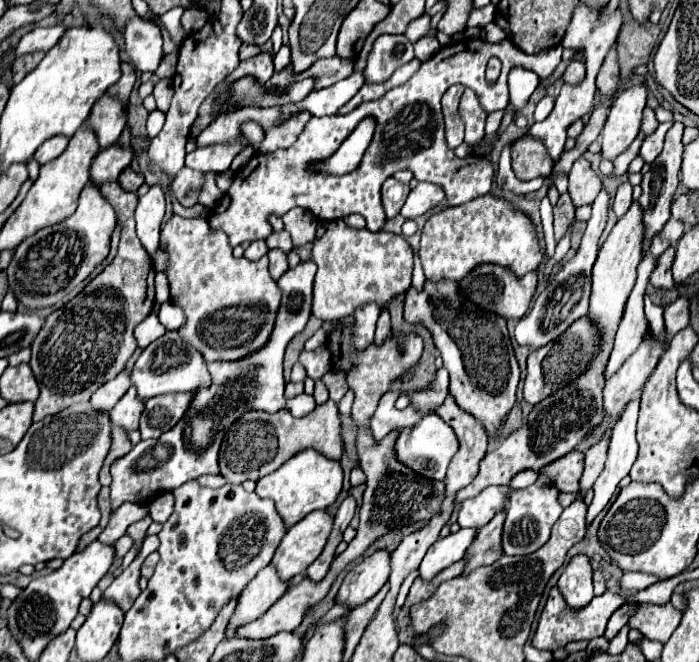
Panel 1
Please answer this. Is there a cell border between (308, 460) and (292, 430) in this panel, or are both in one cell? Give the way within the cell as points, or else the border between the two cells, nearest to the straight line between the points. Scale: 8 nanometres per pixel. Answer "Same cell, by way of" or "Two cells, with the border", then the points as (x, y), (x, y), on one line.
Two cells, with the border (271, 474), (288, 462), (288, 460), (296, 457), (296, 454), (307, 449), (316, 450), (316, 452), (323, 454), (326, 458), (340, 463)

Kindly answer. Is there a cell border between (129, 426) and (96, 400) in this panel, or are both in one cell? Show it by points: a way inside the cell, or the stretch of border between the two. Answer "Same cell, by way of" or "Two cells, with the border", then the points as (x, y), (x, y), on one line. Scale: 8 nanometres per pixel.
Two cells, with the border (109, 413), (109, 411), (122, 399), (122, 396), (124, 396), (124, 394), (128, 391), (128, 388), (131, 387)

